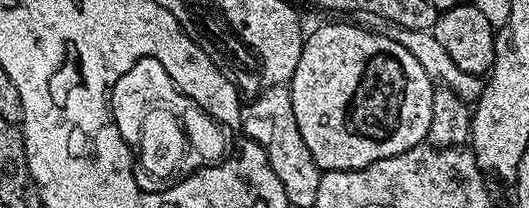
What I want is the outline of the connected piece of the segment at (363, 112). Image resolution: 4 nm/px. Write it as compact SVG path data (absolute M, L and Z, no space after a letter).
M321 26L314 34L310 33L303 44L303 52L299 56L299 64L295 67L295 76L288 82L291 92L291 108L295 108L295 124L299 124L299 132L311 156L315 156L315 164L322 172L327 170L358 170L367 168L367 164L375 164L375 160L383 160L387 156L399 156L399 152L407 152L407 148L415 148L426 141L431 128L431 112L433 111L433 92L435 83L429 79L425 66L404 46L385 34L376 34L373 30L364 30L361 26Z

